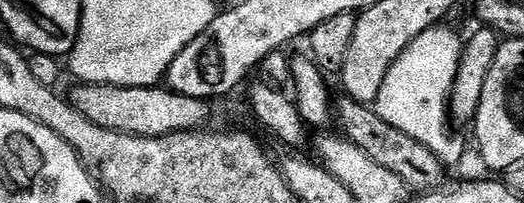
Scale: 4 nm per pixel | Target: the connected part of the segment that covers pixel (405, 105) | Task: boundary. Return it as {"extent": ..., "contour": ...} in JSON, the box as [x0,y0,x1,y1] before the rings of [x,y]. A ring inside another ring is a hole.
{"extent":[373,25,465,165],"contour":[[[443,25],[429,28],[425,33],[421,33],[421,37],[411,42],[409,49],[405,49],[401,57],[397,57],[389,73],[385,73],[385,85],[381,85],[381,93],[375,98],[373,106],[385,122],[393,125],[393,129],[399,129],[401,133],[413,137],[413,141],[419,141],[421,145],[425,145],[440,163],[455,165],[464,151],[465,143],[454,139],[447,125],[449,126],[451,91],[454,89],[454,79],[457,77],[459,59],[465,43],[462,38],[459,40],[453,32],[446,31],[445,28],[446,26]]]}

